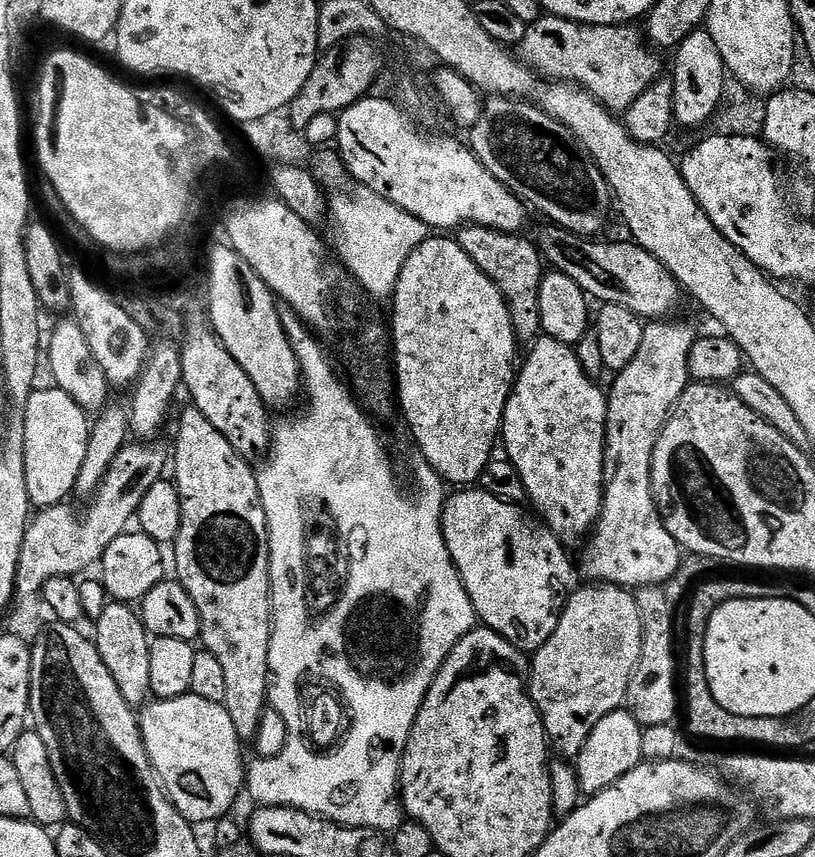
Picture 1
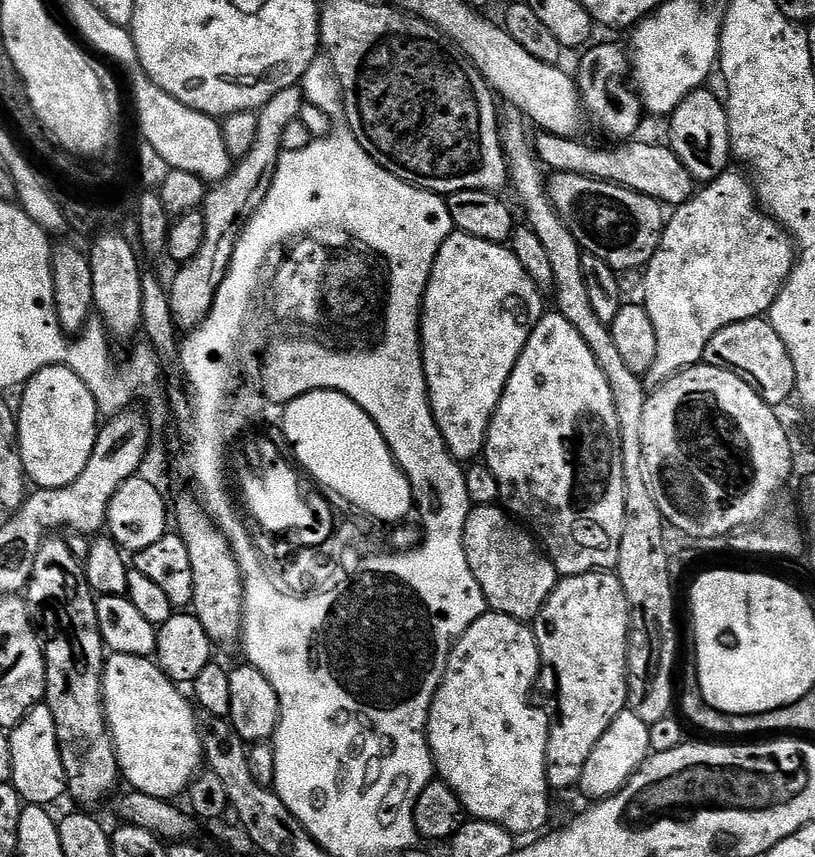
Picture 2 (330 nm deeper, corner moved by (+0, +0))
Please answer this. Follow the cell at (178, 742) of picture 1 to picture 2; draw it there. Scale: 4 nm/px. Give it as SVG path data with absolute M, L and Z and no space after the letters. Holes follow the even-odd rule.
M117 652L109 655L104 661L104 678L102 681L102 701L104 703L104 719L108 724L108 731L112 736L112 746L116 751L116 761L120 764L120 775L126 781L129 780L131 787L135 791L142 794L150 794L159 800L172 800L176 795L183 793L187 789L188 783L192 781L193 776L201 771L202 761L204 760L204 747L200 741L200 731L196 725L197 713L194 711L193 705L190 703L189 697L183 696L181 689L173 684L168 675L160 669L160 665L156 663L155 659L146 656L131 656L130 654L122 654Z

